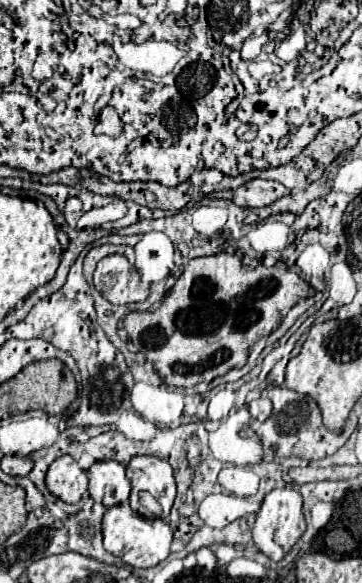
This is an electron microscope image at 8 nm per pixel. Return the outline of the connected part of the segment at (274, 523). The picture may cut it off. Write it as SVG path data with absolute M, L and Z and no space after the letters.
M287 485L283 489L273 489L271 493L265 495L261 511L257 513L255 525L253 525L253 541L257 545L257 549L267 555L271 561L281 561L289 549L297 543L297 539L305 533L305 517L303 517L303 499L301 493Z

